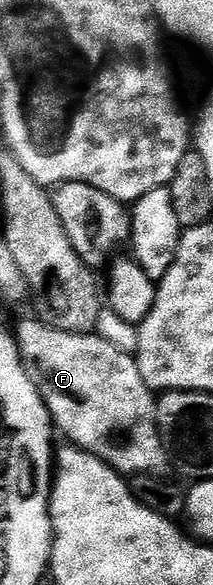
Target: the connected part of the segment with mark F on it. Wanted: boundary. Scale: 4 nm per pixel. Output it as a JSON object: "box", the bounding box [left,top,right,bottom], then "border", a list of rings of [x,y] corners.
{"box":[16,318,171,478],"border":[[[37,318],[31,320],[22,320],[16,327],[16,339],[18,342],[18,353],[22,359],[22,366],[28,378],[32,380],[36,386],[36,390],[44,398],[46,409],[50,411],[50,418],[54,422],[54,427],[59,433],[62,432],[67,436],[69,443],[73,447],[81,448],[83,452],[91,452],[96,458],[100,458],[106,465],[114,469],[115,472],[126,478],[136,476],[157,476],[159,478],[167,475],[171,471],[170,455],[164,450],[162,439],[158,433],[158,406],[156,403],[155,393],[144,382],[144,378],[140,378],[140,370],[138,369],[138,361],[131,353],[122,352],[116,346],[106,341],[100,335],[85,332],[84,334],[72,334],[71,332],[61,332],[52,326],[42,323]]]}

